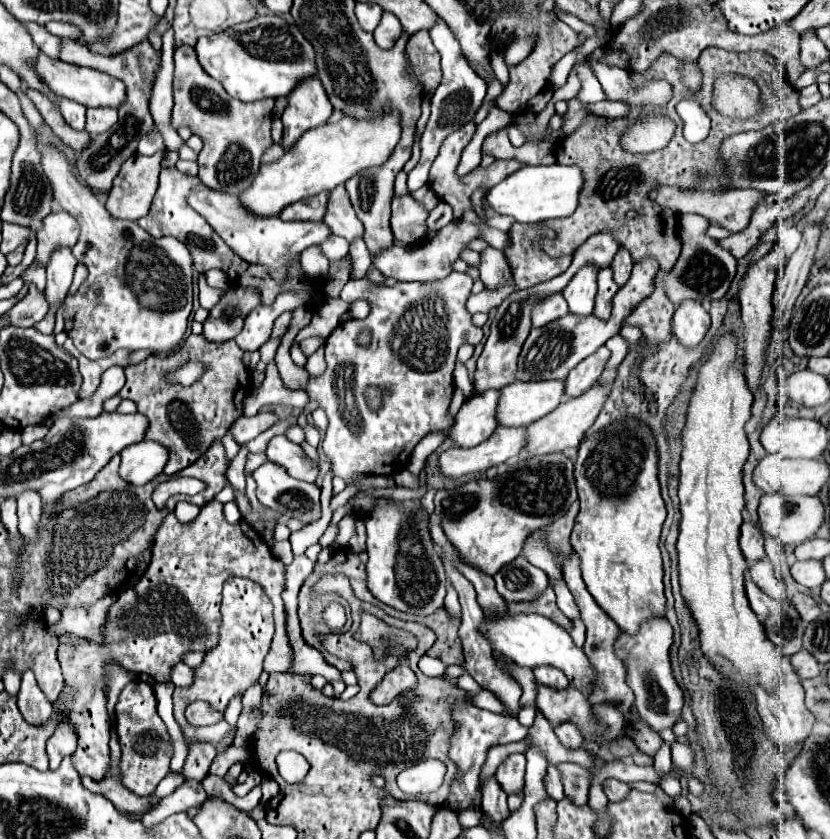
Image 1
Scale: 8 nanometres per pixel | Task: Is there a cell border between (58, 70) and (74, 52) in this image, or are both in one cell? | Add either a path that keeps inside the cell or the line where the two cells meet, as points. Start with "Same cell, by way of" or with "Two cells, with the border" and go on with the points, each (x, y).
Two cells, with the border (60, 59), (69, 64), (86, 66), (109, 73), (111, 76), (122, 80), (126, 86), (127, 99), (124, 99), (124, 104), (118, 109)

